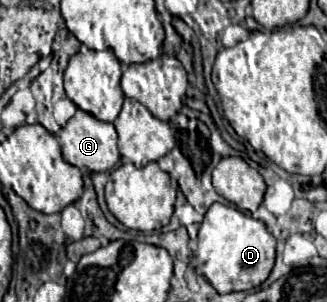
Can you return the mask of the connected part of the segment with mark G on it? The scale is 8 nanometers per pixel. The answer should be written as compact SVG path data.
M76 111L76 115L66 123L66 127L62 127L60 131L60 147L62 147L62 155L64 159L78 167L78 169L88 169L88 171L110 171L120 163L120 151L116 145L116 129L112 123L100 121L94 115L88 115L86 111Z

